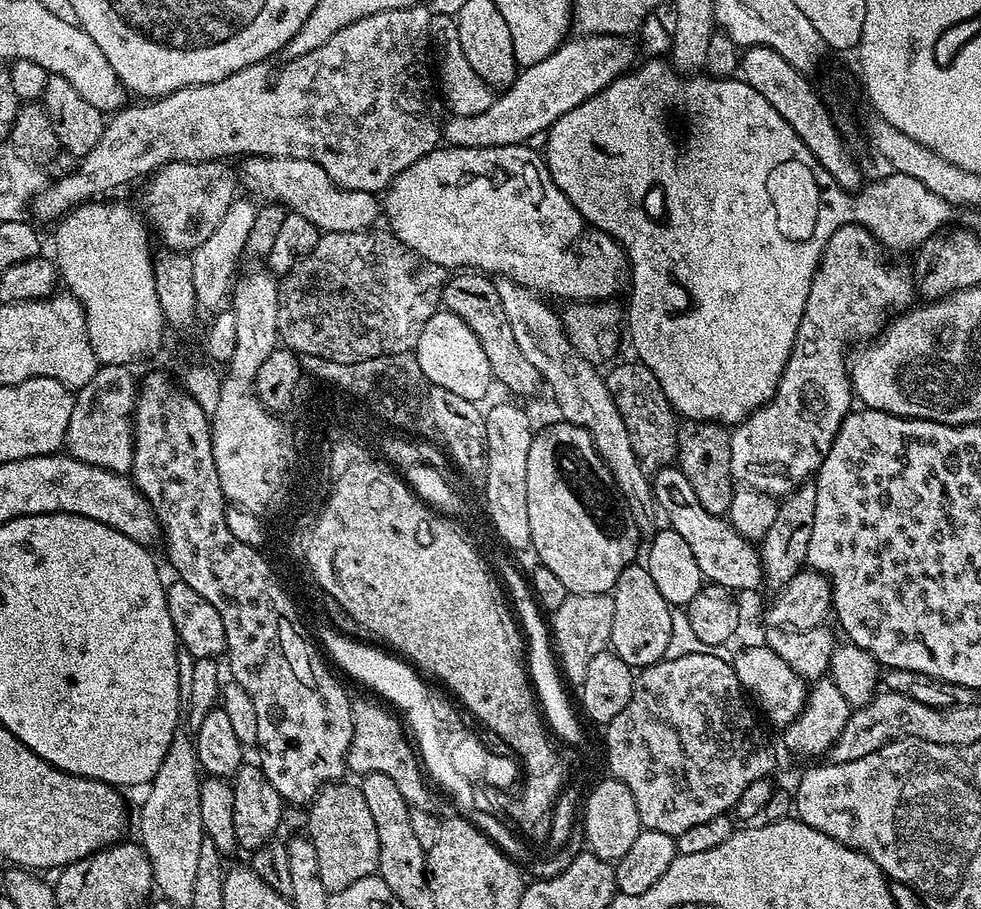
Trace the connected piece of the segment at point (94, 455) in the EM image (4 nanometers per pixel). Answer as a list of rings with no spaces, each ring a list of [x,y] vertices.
[[[100,366],[90,378],[75,393],[70,410],[68,429],[64,434],[63,447],[67,455],[81,460],[83,464],[91,464],[93,468],[107,468],[117,474],[124,474],[132,466],[132,434],[130,417],[134,411],[134,384],[132,376],[124,366]]]

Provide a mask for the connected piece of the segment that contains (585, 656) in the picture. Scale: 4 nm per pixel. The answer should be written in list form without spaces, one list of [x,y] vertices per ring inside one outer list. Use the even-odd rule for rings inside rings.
[[[606,592],[582,594],[581,596],[570,594],[562,602],[562,606],[551,613],[550,632],[554,637],[554,648],[558,653],[563,675],[568,680],[572,679],[576,686],[583,685],[586,670],[594,654],[605,651],[609,647],[613,626],[614,598]]]

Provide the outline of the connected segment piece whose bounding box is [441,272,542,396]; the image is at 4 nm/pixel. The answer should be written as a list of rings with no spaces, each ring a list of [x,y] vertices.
[[[480,272],[457,273],[449,277],[441,288],[441,305],[445,311],[462,318],[473,330],[486,353],[493,379],[498,384],[501,383],[520,396],[532,396],[542,388],[540,371],[533,366],[530,358],[526,358],[526,354],[522,354],[521,347],[514,340],[512,326],[506,317],[493,279]]]

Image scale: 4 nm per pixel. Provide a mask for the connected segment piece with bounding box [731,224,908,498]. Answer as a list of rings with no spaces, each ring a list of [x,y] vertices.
[[[844,224],[836,228],[826,242],[824,253],[820,255],[820,265],[812,275],[802,322],[798,326],[792,354],[784,368],[784,377],[776,388],[776,395],[764,407],[757,408],[731,433],[733,461],[740,462],[744,456],[745,466],[756,468],[752,472],[751,483],[758,492],[784,498],[803,485],[811,472],[812,475],[819,473],[840,428],[853,411],[854,387],[850,379],[850,364],[849,361],[844,361],[848,343],[855,336],[875,337],[889,319],[888,307],[898,303],[908,292],[902,273],[887,272],[880,265],[880,252],[882,253],[882,248],[876,237],[860,224]]]

